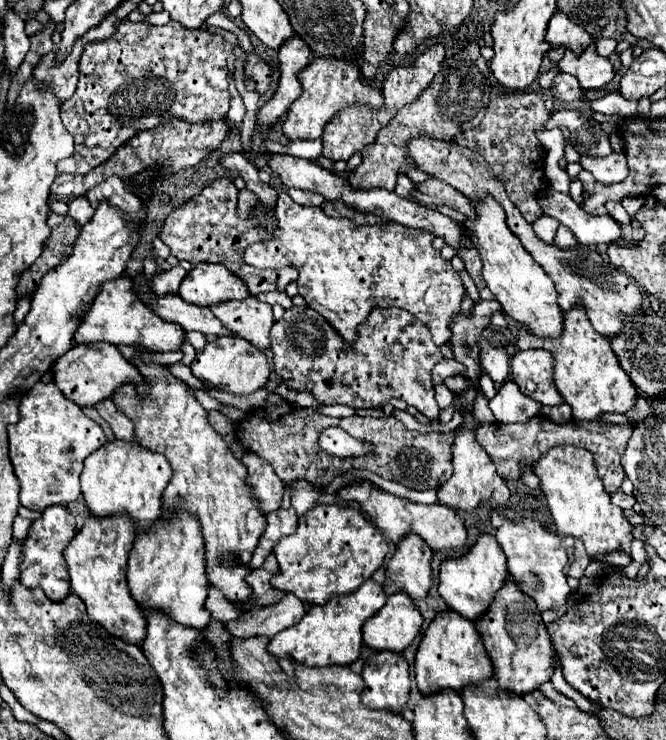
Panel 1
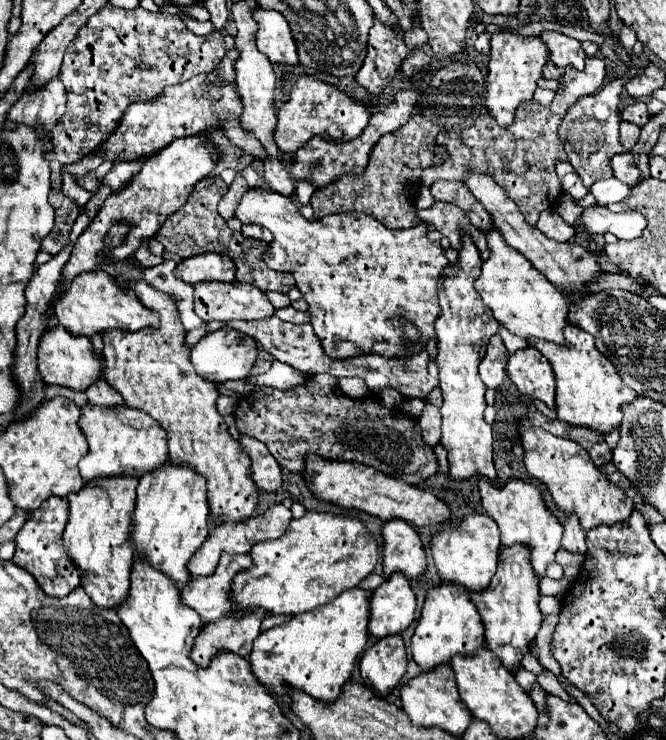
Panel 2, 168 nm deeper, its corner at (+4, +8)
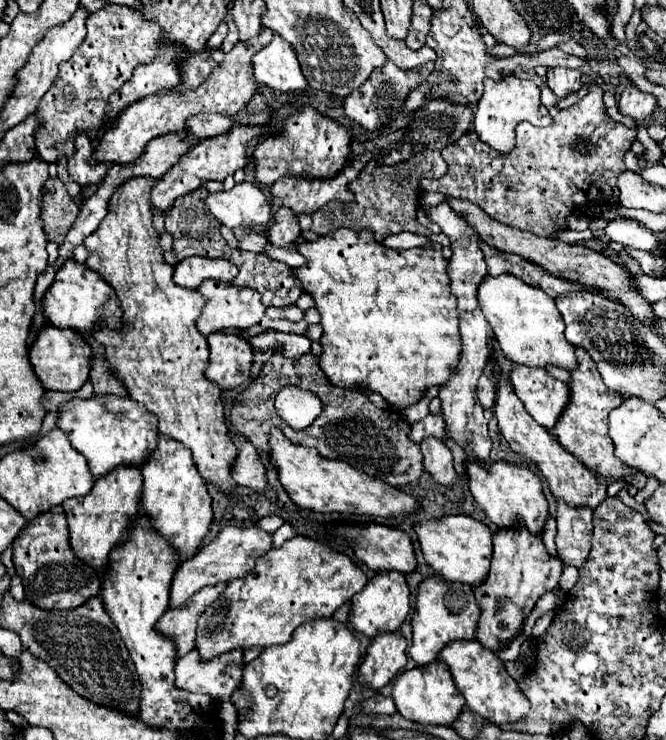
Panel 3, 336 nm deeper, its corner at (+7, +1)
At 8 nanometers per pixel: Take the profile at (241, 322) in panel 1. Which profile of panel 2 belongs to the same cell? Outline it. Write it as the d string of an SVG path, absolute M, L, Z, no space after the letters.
M205 280L195 284L195 314L205 320L261 320L269 318L275 312L271 302L267 300L265 292L255 288L253 284L243 284L243 282L215 282L215 280Z

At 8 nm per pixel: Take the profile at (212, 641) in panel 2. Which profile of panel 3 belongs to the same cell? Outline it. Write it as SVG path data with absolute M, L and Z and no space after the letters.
M192 649L176 663L176 685L186 691L204 691L218 701L230 699L236 685L242 681L244 653L226 651L216 659L204 663Z

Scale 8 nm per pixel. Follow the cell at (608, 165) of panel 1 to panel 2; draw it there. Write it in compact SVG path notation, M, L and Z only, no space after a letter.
M629 152L615 156L615 160L611 160L611 166L613 166L613 176L617 180L621 180L623 184L627 184L629 188L637 186L641 182L641 178L643 178L641 170L635 166L633 156Z

